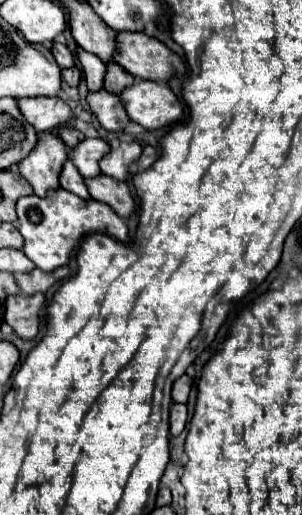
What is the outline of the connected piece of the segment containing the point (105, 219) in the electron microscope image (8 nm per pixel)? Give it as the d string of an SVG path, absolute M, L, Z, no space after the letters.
M52 189L46 193L46 197L26 195L26 197L18 199L16 213L18 213L18 231L24 237L22 251L42 271L54 271L54 269L66 265L70 261L72 249L88 233L102 231L114 239L128 241L128 227L126 227L124 219L112 211L112 207L108 207L106 203L100 203L96 199L80 199L78 195L74 195L66 189Z

